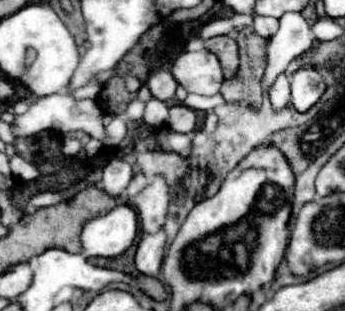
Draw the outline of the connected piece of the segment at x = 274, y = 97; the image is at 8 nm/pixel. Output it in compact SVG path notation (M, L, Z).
M280 74L270 86L270 102L274 110L280 110L290 104L290 78L286 74Z

